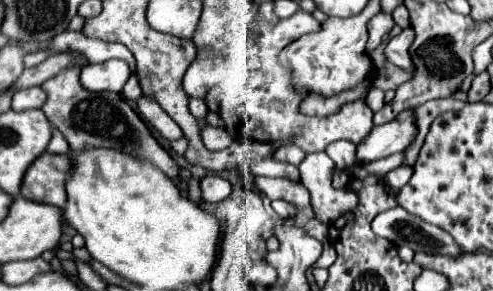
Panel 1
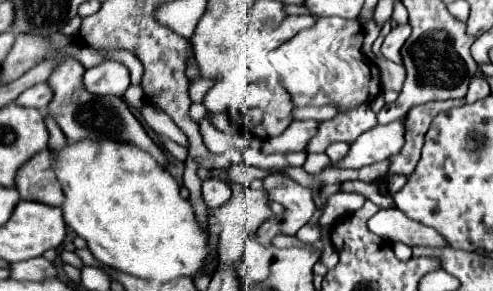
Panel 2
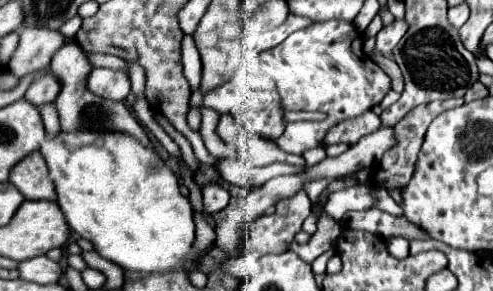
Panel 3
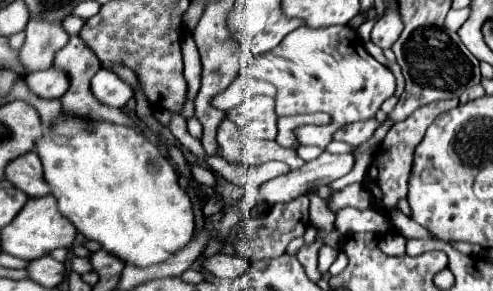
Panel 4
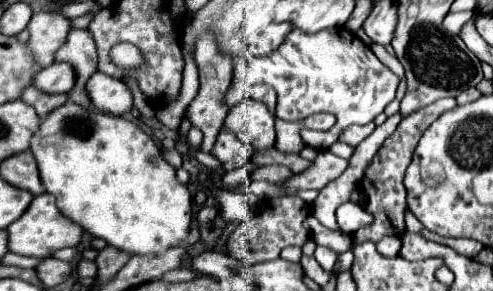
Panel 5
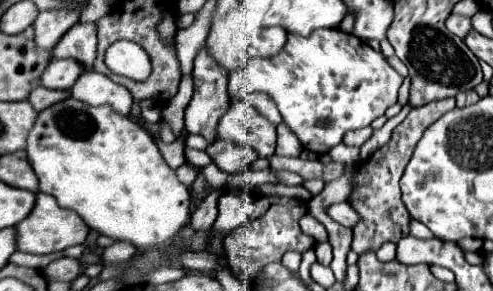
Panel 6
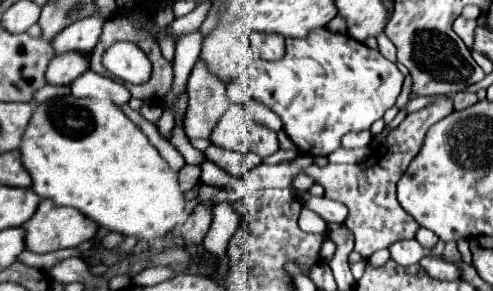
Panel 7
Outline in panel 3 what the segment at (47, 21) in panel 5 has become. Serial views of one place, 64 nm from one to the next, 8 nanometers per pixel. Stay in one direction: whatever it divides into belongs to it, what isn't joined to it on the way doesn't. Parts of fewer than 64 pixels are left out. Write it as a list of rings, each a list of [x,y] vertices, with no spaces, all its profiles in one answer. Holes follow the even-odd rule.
[[[22,28],[20,42],[10,56],[8,70],[16,78],[36,72],[50,64],[52,54],[64,44],[60,32],[48,32],[46,28]]]

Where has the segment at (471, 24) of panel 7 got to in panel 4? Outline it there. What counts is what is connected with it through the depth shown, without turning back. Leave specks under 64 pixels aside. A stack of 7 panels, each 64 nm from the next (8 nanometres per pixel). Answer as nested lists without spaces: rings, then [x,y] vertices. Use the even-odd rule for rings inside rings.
[[[462,8],[462,10],[450,10],[446,16],[446,26],[450,30],[458,30],[470,16],[470,8]]]

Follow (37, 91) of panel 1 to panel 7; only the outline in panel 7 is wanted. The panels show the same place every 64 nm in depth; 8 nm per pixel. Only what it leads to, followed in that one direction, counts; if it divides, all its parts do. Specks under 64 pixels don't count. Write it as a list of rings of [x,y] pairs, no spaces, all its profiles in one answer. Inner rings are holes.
[[[76,52],[68,56],[54,56],[46,70],[46,82],[56,86],[70,86],[72,80],[76,80],[88,70],[88,64],[90,62],[82,56],[76,56]]]

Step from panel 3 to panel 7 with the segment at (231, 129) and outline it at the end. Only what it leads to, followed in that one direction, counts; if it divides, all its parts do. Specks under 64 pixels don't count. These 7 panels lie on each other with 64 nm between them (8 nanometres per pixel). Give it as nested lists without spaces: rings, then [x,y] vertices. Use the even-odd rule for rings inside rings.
[[[214,144],[204,154],[208,160],[212,160],[220,168],[224,168],[224,172],[230,172],[234,176],[248,176],[248,172],[260,164],[260,156],[256,156],[256,154],[242,154],[242,152],[234,152],[234,150],[224,150]]]

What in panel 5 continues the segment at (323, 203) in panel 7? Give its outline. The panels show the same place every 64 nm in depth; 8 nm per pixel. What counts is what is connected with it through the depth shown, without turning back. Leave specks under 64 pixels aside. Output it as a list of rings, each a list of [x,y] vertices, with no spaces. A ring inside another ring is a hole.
[[[344,202],[336,210],[336,220],[338,220],[338,226],[344,234],[354,234],[360,228],[370,226],[374,222],[374,216],[370,212],[366,212],[364,208],[360,208],[360,204]]]

